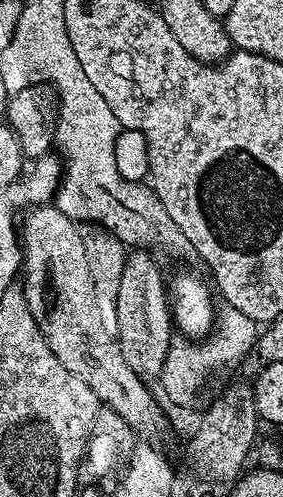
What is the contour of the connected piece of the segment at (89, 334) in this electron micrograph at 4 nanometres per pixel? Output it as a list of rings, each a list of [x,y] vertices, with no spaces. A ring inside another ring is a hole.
[[[55,204],[34,205],[23,214],[22,288],[28,310],[32,313],[36,324],[40,326],[56,358],[74,375],[78,375],[78,379],[82,379],[94,391],[94,395],[98,395],[101,406],[108,406],[122,415],[137,434],[143,435],[143,433],[152,433],[155,429],[164,429],[168,421],[164,418],[159,403],[152,398],[151,391],[144,386],[147,385],[145,378],[135,373],[130,364],[126,363],[117,330],[108,324],[101,308],[98,307],[94,279],[91,278],[89,256],[86,255],[83,237],[81,226],[69,219],[61,209],[56,208]]]

